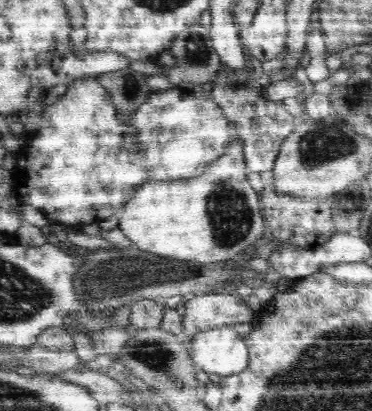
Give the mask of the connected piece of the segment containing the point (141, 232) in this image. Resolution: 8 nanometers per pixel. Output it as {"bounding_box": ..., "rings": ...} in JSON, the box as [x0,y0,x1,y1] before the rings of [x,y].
{"bounding_box":[118,136,265,265],"rings":[[[238,136],[234,137],[234,143],[230,147],[230,151],[216,159],[208,171],[200,177],[188,178],[188,181],[148,181],[138,188],[138,191],[132,195],[132,199],[122,207],[122,215],[120,215],[120,223],[118,227],[122,229],[122,233],[132,241],[135,245],[138,245],[142,251],[150,251],[150,253],[156,253],[162,257],[172,257],[174,259],[180,259],[188,262],[200,262],[204,265],[218,262],[226,262],[233,259],[236,255],[242,254],[246,249],[249,249],[257,239],[262,237],[264,233],[265,220],[263,219],[262,212],[260,211],[260,199],[257,193],[258,184],[253,182],[251,175],[248,172],[247,165],[244,163],[244,157],[242,157],[242,140]]]}

